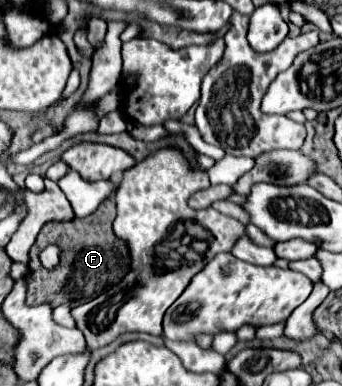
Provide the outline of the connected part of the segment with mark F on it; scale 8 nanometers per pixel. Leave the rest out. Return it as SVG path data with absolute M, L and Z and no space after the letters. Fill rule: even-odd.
M107 198L103 206L99 206L87 218L73 218L67 222L47 222L35 244L29 250L29 274L27 274L27 304L67 304L71 308L85 304L117 282L121 282L131 268L131 256L127 244L117 238L111 230L111 222L115 220L115 200ZM47 244L61 246L61 262L57 268L47 270L39 262L39 252Z

